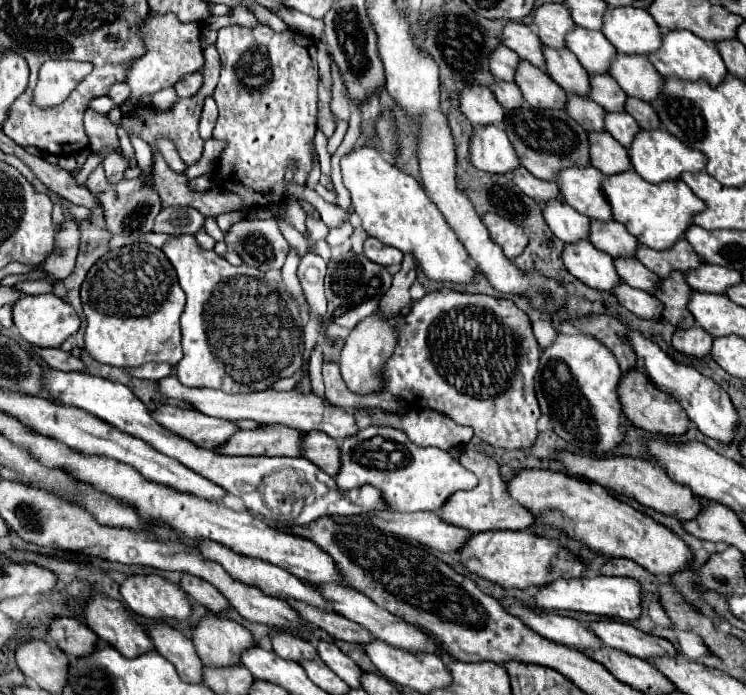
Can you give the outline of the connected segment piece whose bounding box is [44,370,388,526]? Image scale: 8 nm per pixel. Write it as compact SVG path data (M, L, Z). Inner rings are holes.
M46 370L44 372L44 392L50 398L56 398L64 406L82 408L100 420L108 422L110 426L142 438L158 452L176 458L196 474L208 478L210 482L218 484L226 492L244 500L250 514L264 518L268 524L276 526L278 522L292 524L292 526L306 526L320 516L342 516L347 518L359 517L359 523L372 526L367 519L368 514L388 510L384 496L374 486L360 486L356 490L340 490L332 476L320 470L306 458L270 458L270 456L224 456L216 454L214 450L200 448L178 434L172 434L164 426L160 426L146 410L146 406L124 386L110 382L106 378L90 376L86 372L58 372Z

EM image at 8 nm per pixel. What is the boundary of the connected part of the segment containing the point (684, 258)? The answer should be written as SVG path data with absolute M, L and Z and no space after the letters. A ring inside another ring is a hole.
M680 238L674 246L666 250L654 250L654 248L640 244L636 248L636 258L660 278L666 278L672 270L686 272L702 264L698 254L692 250L692 246L684 238Z

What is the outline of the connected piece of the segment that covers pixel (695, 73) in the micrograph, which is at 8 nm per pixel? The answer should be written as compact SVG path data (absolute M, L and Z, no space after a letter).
M670 30L670 32L662 34L662 46L656 52L648 54L648 60L652 62L652 66L662 76L676 76L676 78L682 78L682 80L704 78L712 86L720 84L720 80L724 80L724 76L728 72L720 54L716 54L716 46L712 42L698 38L696 34L692 34L688 30Z

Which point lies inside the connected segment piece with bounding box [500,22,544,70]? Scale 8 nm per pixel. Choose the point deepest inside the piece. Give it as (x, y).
(518, 37)

